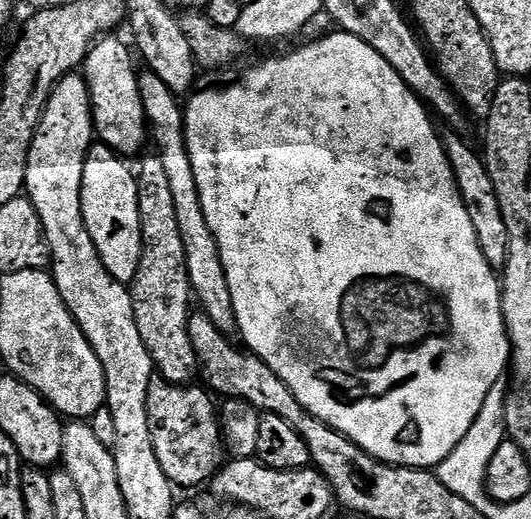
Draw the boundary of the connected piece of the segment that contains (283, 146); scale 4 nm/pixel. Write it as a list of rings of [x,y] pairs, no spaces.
[[[336,30],[336,31],[335,31],[335,32],[334,32],[334,34],[335,34],[335,35],[327,35],[327,36],[325,36],[325,37],[324,37],[324,39],[319,39],[319,40],[317,40],[317,41],[316,41],[316,43],[307,43],[307,44],[305,44],[305,45],[304,45],[304,47],[299,47],[299,48],[297,48],[297,49],[296,49],[296,51],[291,51],[291,52],[289,52],[289,53],[288,53],[288,55],[279,55],[279,56],[277,56],[277,57],[276,57],[276,59],[267,59],[267,60],[265,60],[265,61],[264,61],[264,63],[259,63],[259,64],[257,64],[257,65],[256,65],[256,67],[251,67],[251,68],[249,68],[249,69],[248,69],[248,71],[247,71],[247,72],[245,72],[245,73],[244,73],[244,75],[243,75],[243,76],[241,76],[241,77],[240,77],[240,79],[239,79],[239,80],[237,80],[237,81],[236,81],[236,83],[231,83],[231,84],[229,84],[229,85],[228,85],[228,87],[211,87],[211,88],[209,88],[209,89],[208,89],[208,91],[202,91],[202,89],[199,89],[199,90],[196,90],[196,91],[195,91],[195,92],[194,92],[194,94],[192,94],[192,95],[191,95],[191,96],[190,96],[190,98],[188,98],[188,99],[187,99],[187,100],[186,100],[186,103],[185,103],[185,118],[186,118],[186,120],[187,120],[187,148],[188,148],[188,149],[189,149],[189,157],[190,157],[190,158],[191,158],[191,164],[192,164],[192,165],[193,165],[193,173],[194,173],[194,174],[195,174],[195,176],[196,176],[196,177],[197,177],[197,189],[198,189],[198,190],[199,190],[199,196],[200,196],[200,197],[201,197],[201,205],[202,205],[202,206],[203,206],[203,208],[204,208],[204,209],[205,209],[205,221],[209,221],[209,229],[213,229],[213,237],[217,237],[217,245],[218,245],[218,246],[219,246],[219,248],[220,248],[220,249],[221,249],[221,265],[225,265],[225,273],[226,273],[226,274],[227,274],[227,276],[228,276],[228,277],[229,277],[229,293],[233,293],[233,309],[234,309],[234,310],[235,310],[235,312],[236,312],[236,313],[237,313],[237,325],[238,325],[238,326],[239,326],[239,335],[240,335],[240,336],[241,336],[241,339],[244,339],[244,341],[245,341],[245,342],[247,342],[247,343],[244,343],[244,344],[245,344],[245,347],[246,347],[246,350],[248,350],[248,351],[250,351],[250,352],[251,352],[251,354],[252,354],[252,355],[256,355],[256,356],[257,356],[257,357],[258,357],[258,359],[260,359],[260,360],[261,360],[261,362],[262,362],[262,363],[264,363],[264,364],[265,364],[265,365],[269,365],[269,369],[273,369],[273,373],[274,373],[274,374],[275,374],[275,375],[276,375],[276,376],[277,376],[277,377],[281,377],[281,381],[285,381],[285,385],[289,385],[289,389],[290,389],[290,390],[291,390],[291,392],[292,392],[292,393],[293,393],[293,397],[297,397],[297,401],[301,401],[301,405],[302,405],[302,406],[303,406],[303,407],[304,407],[304,409],[305,409],[305,410],[306,410],[306,411],[308,411],[308,412],[309,412],[309,413],[313,413],[313,417],[317,417],[317,418],[318,418],[318,419],[320,419],[320,420],[321,420],[321,421],[325,421],[325,422],[326,422],[326,423],[328,423],[328,424],[329,424],[329,425],[330,425],[330,426],[331,426],[331,427],[332,427],[332,428],[333,428],[333,429],[337,429],[337,430],[338,430],[338,431],[339,431],[339,432],[341,432],[341,433],[342,433],[342,434],[343,434],[343,435],[344,435],[344,436],[345,436],[345,437],[349,437],[349,438],[350,438],[350,439],[352,439],[352,441],[353,441],[353,442],[355,442],[355,443],[356,443],[356,444],[357,444],[357,446],[359,446],[359,447],[360,447],[360,448],[361,448],[361,449],[362,449],[362,451],[368,451],[368,453],[369,453],[369,454],[371,454],[371,455],[372,455],[372,457],[374,457],[374,459],[380,459],[380,461],[381,461],[381,462],[383,462],[383,463],[392,463],[392,465],[393,465],[393,466],[395,466],[395,467],[422,467],[422,468],[424,468],[424,469],[435,469],[435,468],[438,468],[438,466],[439,466],[439,463],[440,463],[440,462],[441,462],[441,461],[445,461],[445,457],[449,457],[449,453],[453,453],[453,449],[457,449],[457,445],[458,445],[458,444],[459,444],[459,442],[460,442],[460,441],[461,441],[461,437],[465,437],[465,433],[469,433],[469,425],[473,425],[473,421],[477,421],[477,413],[481,413],[481,405],[485,405],[485,397],[486,397],[486,396],[487,396],[487,394],[488,394],[488,393],[489,393],[489,389],[493,389],[493,385],[494,385],[494,384],[495,384],[495,383],[497,383],[497,382],[500,382],[500,380],[502,380],[502,379],[503,379],[503,378],[504,378],[504,376],[503,376],[503,371],[504,371],[504,375],[505,375],[505,372],[506,372],[506,371],[507,371],[507,370],[508,370],[508,367],[509,367],[509,364],[510,364],[510,361],[511,361],[511,346],[510,346],[510,345],[509,345],[509,337],[508,337],[508,336],[507,336],[507,330],[506,330],[506,329],[505,329],[505,321],[504,321],[504,320],[503,320],[503,314],[502,314],[502,313],[501,313],[501,293],[500,293],[500,292],[499,292],[499,288],[500,288],[500,286],[501,286],[501,279],[500,279],[500,276],[499,276],[499,275],[498,275],[498,274],[497,274],[497,273],[496,273],[496,271],[494,271],[494,269],[492,269],[492,268],[491,268],[491,266],[490,266],[490,265],[489,265],[489,261],[485,261],[485,253],[481,253],[481,245],[477,245],[477,233],[476,233],[476,232],[475,232],[475,230],[474,230],[474,229],[473,229],[473,221],[469,221],[469,213],[468,213],[468,212],[467,212],[467,211],[466,211],[466,210],[465,210],[465,205],[464,205],[464,204],[463,204],[463,198],[462,198],[462,197],[461,197],[461,193],[460,193],[460,192],[459,192],[459,186],[458,186],[458,185],[457,185],[457,181],[456,181],[456,180],[455,180],[455,174],[454,174],[454,173],[453,173],[453,169],[452,169],[452,168],[451,168],[451,166],[450,166],[450,165],[449,165],[449,161],[448,161],[448,160],[447,160],[447,151],[446,151],[446,150],[445,150],[445,149],[444,149],[444,147],[443,147],[443,141],[442,141],[442,138],[441,138],[441,135],[440,135],[440,132],[438,132],[438,133],[437,133],[437,132],[435,132],[435,127],[434,127],[434,125],[433,125],[433,124],[431,124],[431,119],[432,119],[432,116],[431,116],[431,115],[430,115],[430,114],[429,114],[429,111],[428,111],[428,108],[427,108],[427,107],[426,107],[426,106],[425,106],[425,104],[424,104],[424,102],[423,102],[423,100],[422,100],[422,99],[420,99],[420,98],[419,98],[419,96],[418,96],[418,95],[415,95],[415,94],[414,94],[414,93],[412,93],[412,92],[411,92],[411,90],[410,90],[410,89],[408,89],[408,88],[407,88],[407,83],[406,83],[406,81],[405,81],[405,80],[403,80],[403,78],[402,78],[402,77],[401,77],[401,76],[400,76],[400,75],[399,75],[399,74],[397,74],[397,72],[395,72],[395,70],[394,70],[394,69],[393,69],[393,65],[389,65],[389,61],[385,61],[385,57],[381,57],[381,53],[377,53],[377,49],[373,49],[373,48],[372,48],[372,47],[370,47],[370,46],[369,46],[369,45],[365,45],[365,41],[361,41],[361,40],[360,40],[360,39],[358,39],[358,38],[357,38],[357,37],[353,37],[353,36],[352,36],[352,35],[348,35],[348,34],[347,34],[347,32],[346,32],[346,31],[341,31],[341,30]]]

